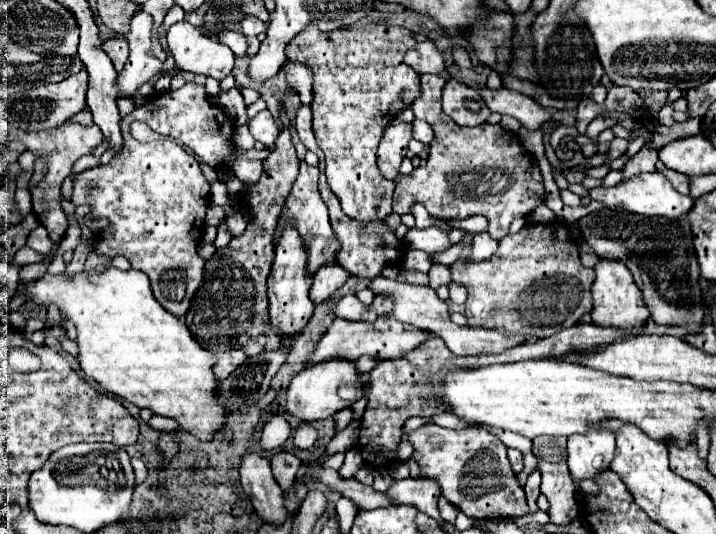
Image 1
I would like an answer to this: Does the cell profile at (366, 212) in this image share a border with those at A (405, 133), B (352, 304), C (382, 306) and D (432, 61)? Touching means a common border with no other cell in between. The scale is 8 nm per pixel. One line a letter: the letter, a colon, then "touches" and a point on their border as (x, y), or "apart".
A: touches (376, 153)
B: apart
C: apart
D: touches (407, 63)

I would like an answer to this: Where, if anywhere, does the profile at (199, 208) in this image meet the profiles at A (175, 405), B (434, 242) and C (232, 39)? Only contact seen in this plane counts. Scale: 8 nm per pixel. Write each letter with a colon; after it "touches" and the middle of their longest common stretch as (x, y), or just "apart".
A: touches (153, 294)
B: apart
C: apart

